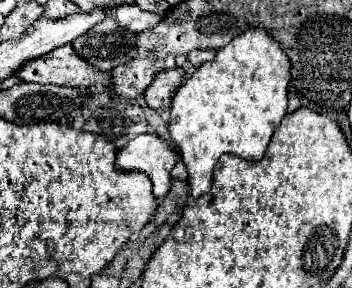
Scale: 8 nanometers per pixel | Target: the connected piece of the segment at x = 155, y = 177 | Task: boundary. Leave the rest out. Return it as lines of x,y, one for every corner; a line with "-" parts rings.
140,134
132,138
116,156
116,170
144,172
154,186
154,196
164,198
172,186
170,170
176,164
176,150
156,134

